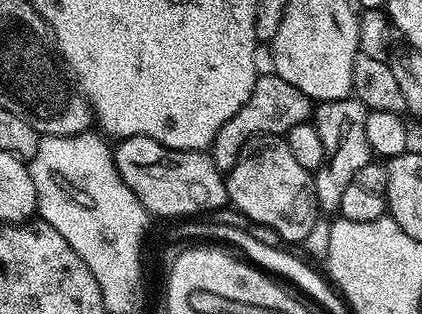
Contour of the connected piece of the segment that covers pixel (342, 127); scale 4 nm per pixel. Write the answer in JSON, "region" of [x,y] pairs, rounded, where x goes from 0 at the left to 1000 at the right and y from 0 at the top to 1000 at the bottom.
{"region":[[[827,303],[789,322],[761,322],[744,347],[744,395],[754,430],[763,430],[763,468],[773,468],[770,519],[749,541],[749,637],[756,662],[794,682],[806,662],[820,596],[839,586],[848,541],[884,510],[877,455],[867,455],[867,366],[877,350],[839,306]]]}

